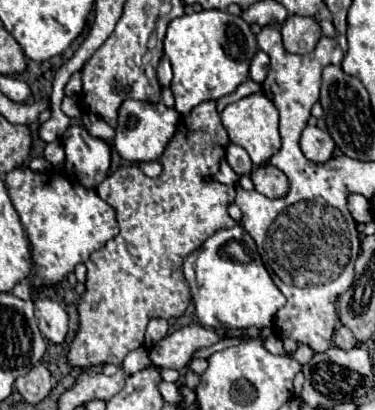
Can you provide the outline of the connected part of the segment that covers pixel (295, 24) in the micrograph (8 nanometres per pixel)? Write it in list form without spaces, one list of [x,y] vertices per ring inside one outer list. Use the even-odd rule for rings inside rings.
[[[288,16],[286,22],[282,24],[282,40],[284,48],[292,54],[308,54],[314,50],[316,42],[322,36],[322,30],[318,22],[310,16]]]

